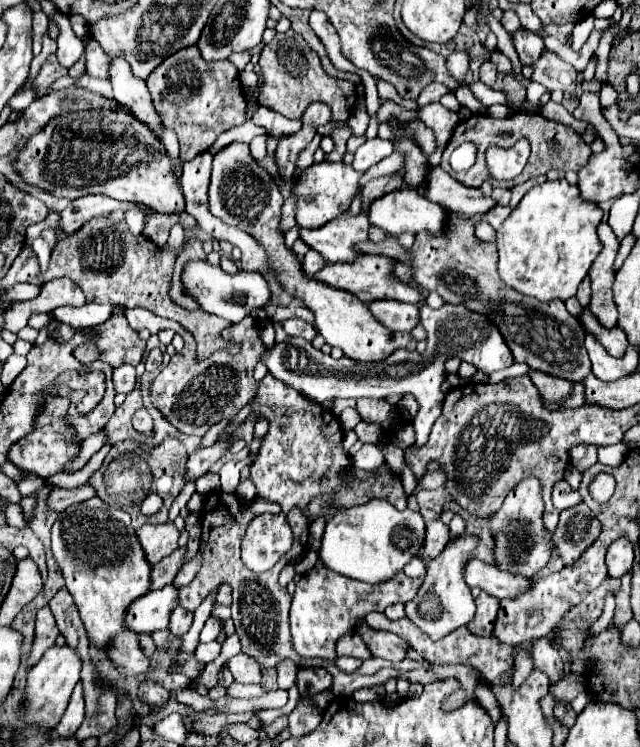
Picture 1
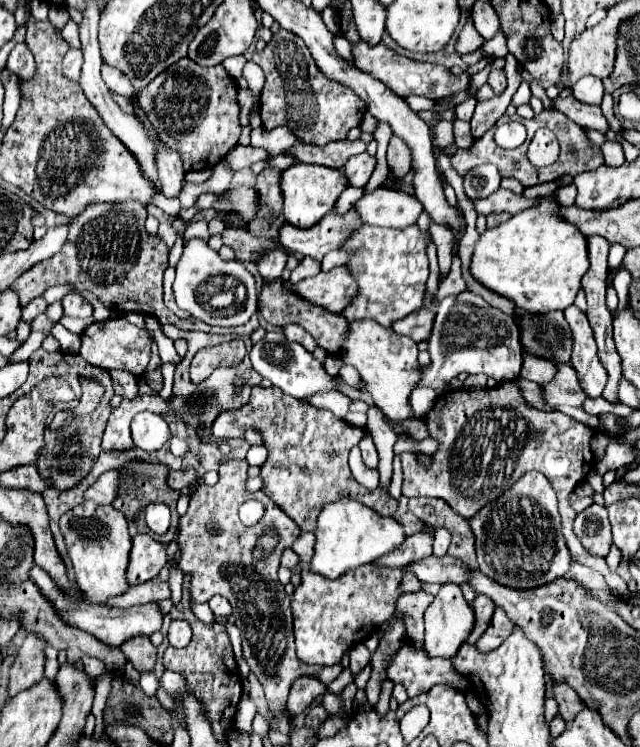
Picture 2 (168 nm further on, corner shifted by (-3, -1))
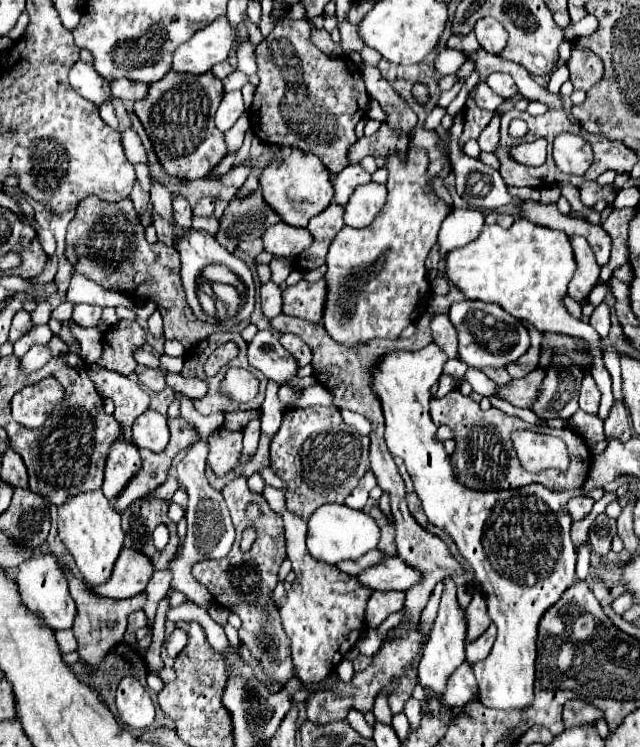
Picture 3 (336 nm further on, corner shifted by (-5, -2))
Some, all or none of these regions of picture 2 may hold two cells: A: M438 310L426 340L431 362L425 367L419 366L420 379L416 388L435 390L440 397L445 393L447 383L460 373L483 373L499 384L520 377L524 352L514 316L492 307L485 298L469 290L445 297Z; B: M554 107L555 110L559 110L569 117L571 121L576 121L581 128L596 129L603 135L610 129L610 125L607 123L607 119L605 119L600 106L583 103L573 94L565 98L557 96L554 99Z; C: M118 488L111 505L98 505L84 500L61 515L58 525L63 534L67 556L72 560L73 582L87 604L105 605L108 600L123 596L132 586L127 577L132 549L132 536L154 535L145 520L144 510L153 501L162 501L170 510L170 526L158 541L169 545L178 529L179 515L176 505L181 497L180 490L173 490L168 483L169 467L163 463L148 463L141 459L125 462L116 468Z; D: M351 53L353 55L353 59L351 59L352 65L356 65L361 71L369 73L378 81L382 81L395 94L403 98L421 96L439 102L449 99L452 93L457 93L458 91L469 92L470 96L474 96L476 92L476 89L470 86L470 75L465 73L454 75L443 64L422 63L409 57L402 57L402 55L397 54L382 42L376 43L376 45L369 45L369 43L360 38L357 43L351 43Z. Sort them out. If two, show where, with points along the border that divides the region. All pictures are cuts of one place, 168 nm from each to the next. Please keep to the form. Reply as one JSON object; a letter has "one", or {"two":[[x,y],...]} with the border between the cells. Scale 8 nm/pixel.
{"A":"one","B":"one","C":{"two":[[110,505],[125,517],[127,529],[132,535]]},"D":"one"}

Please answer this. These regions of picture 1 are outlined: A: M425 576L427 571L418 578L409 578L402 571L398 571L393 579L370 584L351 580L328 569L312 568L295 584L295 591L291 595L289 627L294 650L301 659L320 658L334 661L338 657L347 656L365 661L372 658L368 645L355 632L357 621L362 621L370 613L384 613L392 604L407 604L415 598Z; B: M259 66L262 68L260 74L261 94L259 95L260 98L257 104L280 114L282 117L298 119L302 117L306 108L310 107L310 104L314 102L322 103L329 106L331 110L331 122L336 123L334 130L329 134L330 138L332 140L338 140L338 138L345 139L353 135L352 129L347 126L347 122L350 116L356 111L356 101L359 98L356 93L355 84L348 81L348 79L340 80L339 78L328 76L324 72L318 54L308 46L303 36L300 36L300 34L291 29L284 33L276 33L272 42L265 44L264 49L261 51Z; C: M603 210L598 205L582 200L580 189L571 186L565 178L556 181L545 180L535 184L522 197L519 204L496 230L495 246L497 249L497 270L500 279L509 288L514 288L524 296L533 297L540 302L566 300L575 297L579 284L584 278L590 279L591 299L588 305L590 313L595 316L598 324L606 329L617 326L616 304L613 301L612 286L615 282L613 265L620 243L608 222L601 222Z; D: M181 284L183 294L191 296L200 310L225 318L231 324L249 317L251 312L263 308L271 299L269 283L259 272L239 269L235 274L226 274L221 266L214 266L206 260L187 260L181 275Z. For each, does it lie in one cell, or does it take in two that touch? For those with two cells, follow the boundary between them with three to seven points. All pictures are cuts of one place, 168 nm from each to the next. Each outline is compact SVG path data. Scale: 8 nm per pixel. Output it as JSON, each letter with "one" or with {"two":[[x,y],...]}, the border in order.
{"A":{"two":[[354,631],[352,630],[347,633],[336,644],[336,653],[339,656]]},"B":"one","C":{"two":[[601,222],[596,227],[600,249],[587,271],[587,276]]},"D":"one"}

